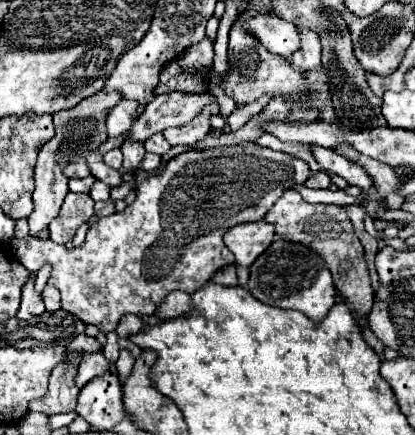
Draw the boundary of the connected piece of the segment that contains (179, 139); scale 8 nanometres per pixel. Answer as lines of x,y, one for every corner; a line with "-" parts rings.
212,102
212,104
204,106
204,110
192,122
188,122
184,126
178,126
178,128
166,128
166,132
162,132
162,134
172,146
176,146
176,144
192,146
192,144
196,144
196,142
200,142
208,136
208,132
212,130
210,118
214,114
220,114
218,102

